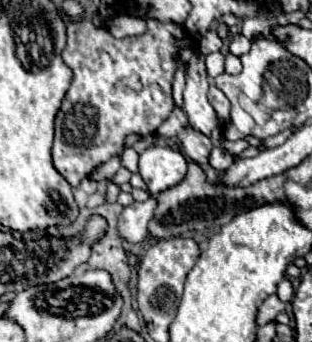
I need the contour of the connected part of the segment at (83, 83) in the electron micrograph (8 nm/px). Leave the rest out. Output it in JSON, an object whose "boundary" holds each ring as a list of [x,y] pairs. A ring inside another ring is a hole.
{"boundary":[[[147,19],[147,25],[149,33],[119,41],[113,39],[107,29],[97,29],[91,21],[67,25],[67,47],[63,49],[63,61],[73,71],[73,81],[55,117],[53,165],[69,181],[71,187],[77,187],[85,177],[89,177],[99,165],[107,163],[111,157],[121,157],[127,135],[145,137],[155,133],[175,107],[171,97],[175,73],[173,57],[177,51],[181,51],[183,45],[195,47],[195,41],[191,39],[191,35],[183,33],[185,29],[177,23],[159,23],[155,19]]]}

